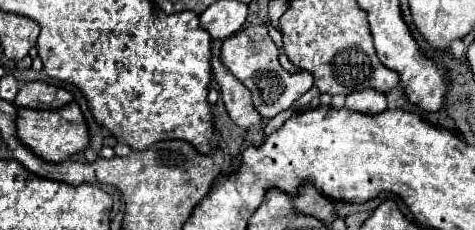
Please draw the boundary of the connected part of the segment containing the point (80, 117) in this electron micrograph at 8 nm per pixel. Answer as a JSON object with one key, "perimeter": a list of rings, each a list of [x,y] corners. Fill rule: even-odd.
{"perimeter":[[[70,102],[68,106],[62,106],[58,110],[30,110],[30,108],[18,108],[18,138],[40,158],[48,162],[64,162],[76,152],[84,152],[90,148],[90,128],[86,126],[84,114],[76,102]]]}

